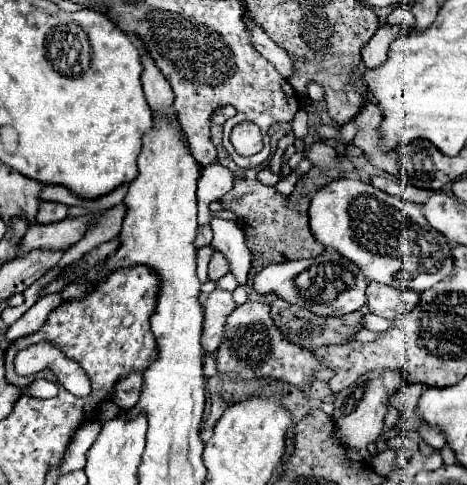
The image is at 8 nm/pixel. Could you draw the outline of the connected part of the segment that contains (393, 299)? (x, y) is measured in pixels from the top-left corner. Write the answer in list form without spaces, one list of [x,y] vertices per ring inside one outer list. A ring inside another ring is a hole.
[[[369,282],[367,284],[367,310],[371,314],[393,318],[397,314],[413,310],[419,302],[419,294],[411,290],[397,290],[393,286]]]

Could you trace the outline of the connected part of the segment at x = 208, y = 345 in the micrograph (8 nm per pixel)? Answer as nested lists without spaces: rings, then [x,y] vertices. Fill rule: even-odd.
[[[213,290],[205,302],[203,302],[203,334],[201,334],[201,350],[203,354],[211,354],[217,350],[227,314],[235,310],[235,302],[231,298],[231,292],[225,290]]]

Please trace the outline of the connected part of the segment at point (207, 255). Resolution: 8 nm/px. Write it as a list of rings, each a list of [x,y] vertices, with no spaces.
[[[211,245],[203,246],[197,251],[197,277],[201,283],[205,283],[208,280],[208,264],[214,253]]]

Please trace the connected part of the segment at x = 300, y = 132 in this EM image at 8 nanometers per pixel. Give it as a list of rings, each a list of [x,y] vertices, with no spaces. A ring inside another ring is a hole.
[[[299,108],[299,112],[293,116],[291,120],[291,126],[293,126],[293,132],[297,138],[303,138],[307,134],[307,112],[303,112],[303,108]]]

